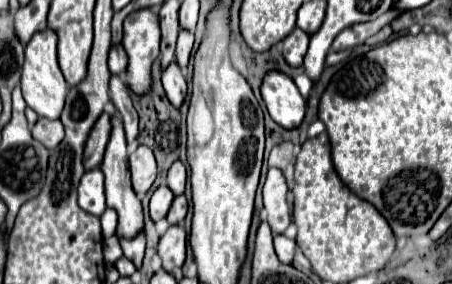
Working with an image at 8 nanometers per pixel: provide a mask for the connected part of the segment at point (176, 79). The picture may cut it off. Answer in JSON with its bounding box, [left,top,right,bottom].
[163,61,187,107]

